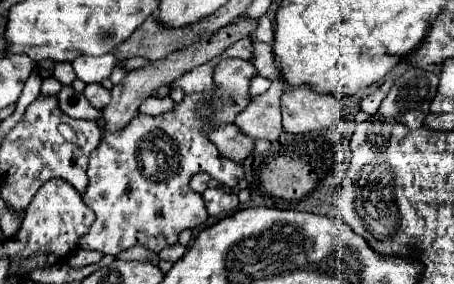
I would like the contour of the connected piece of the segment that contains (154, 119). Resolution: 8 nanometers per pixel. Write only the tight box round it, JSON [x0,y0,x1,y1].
[78,59,258,255]

